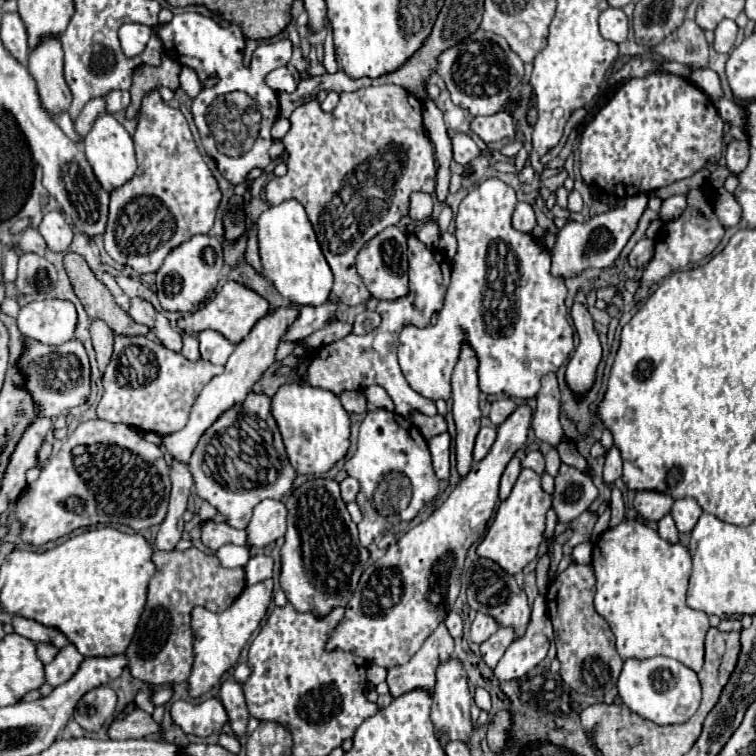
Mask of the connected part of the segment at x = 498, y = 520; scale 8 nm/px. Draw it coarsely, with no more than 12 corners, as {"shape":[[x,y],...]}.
{"shape":[[531,469],[477,547],[515,575],[537,557],[551,495]]}

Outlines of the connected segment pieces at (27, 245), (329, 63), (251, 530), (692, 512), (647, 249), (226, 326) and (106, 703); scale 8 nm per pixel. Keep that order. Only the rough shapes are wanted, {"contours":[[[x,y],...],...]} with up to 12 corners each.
{"contours":[[[27,227],[19,239],[21,251],[45,255],[47,243],[41,233]],[[327,23],[323,65],[326,73],[338,70],[333,28]],[[281,501],[257,503],[247,527],[249,547],[265,547],[285,535]],[[695,499],[673,503],[671,517],[681,533],[691,533],[701,507]],[[641,239],[629,253],[629,265],[645,267],[653,257],[653,239]],[[227,281],[197,313],[179,317],[183,333],[205,329],[233,345],[267,315],[269,303]],[[109,685],[91,689],[75,707],[85,731],[111,721],[117,695]]]}

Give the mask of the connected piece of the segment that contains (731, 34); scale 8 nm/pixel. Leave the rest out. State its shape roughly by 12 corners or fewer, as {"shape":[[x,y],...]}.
{"shape":[[723,19],[715,29],[713,47],[729,53],[737,37],[737,25]]}

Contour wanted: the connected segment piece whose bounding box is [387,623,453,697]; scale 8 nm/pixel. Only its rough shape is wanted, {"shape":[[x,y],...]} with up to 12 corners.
{"shape":[[441,623],[405,663],[387,671],[391,697],[429,695],[435,671],[453,655]]}

